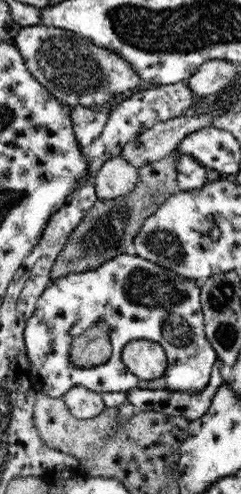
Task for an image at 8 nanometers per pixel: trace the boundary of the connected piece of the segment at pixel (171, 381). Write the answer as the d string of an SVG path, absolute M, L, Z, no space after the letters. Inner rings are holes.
M132 251L104 262L93 271L55 278L37 299L35 311L24 329L32 383L46 396L59 399L75 387L100 394L135 388L181 393L205 389L218 357L204 330L200 288L201 282L195 278L164 269ZM101 319L110 326L110 358L101 365L76 365L71 360L72 341ZM136 339L158 343L165 350L168 364L161 377L141 379L123 363L122 349Z

